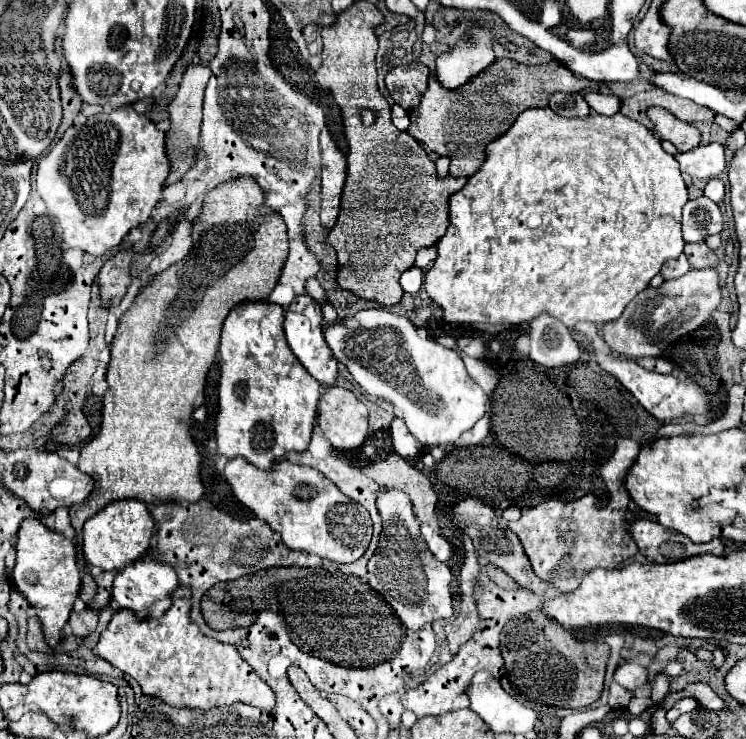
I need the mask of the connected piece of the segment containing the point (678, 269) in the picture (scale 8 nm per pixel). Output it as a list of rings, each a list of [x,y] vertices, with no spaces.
[[[681,255],[681,257],[677,257],[677,259],[669,259],[669,261],[665,261],[663,267],[661,267],[663,279],[677,279],[677,277],[685,275],[687,271],[689,271],[689,261],[687,261],[685,255]]]

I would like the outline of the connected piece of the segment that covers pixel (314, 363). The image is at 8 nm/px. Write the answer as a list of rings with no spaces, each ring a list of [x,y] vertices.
[[[297,295],[291,305],[285,311],[285,335],[287,335],[287,343],[291,347],[291,351],[295,353],[295,357],[301,361],[301,365],[323,385],[333,385],[337,379],[337,361],[331,353],[331,349],[327,347],[323,333],[323,315],[321,315],[321,307],[315,303],[313,297],[309,295]]]

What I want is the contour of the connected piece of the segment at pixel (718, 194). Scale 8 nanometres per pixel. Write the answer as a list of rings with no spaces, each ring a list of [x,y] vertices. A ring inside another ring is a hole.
[[[711,179],[703,190],[703,195],[715,199],[715,203],[723,201],[723,193],[725,193],[725,185],[721,179]]]

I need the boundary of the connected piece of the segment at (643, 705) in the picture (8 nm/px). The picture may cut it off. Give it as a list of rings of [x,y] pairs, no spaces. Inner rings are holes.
[[[633,697],[631,699],[631,703],[629,703],[629,707],[627,707],[627,711],[631,713],[631,715],[635,715],[635,717],[639,717],[645,709],[649,709],[651,707],[651,699],[641,699],[641,697]]]

